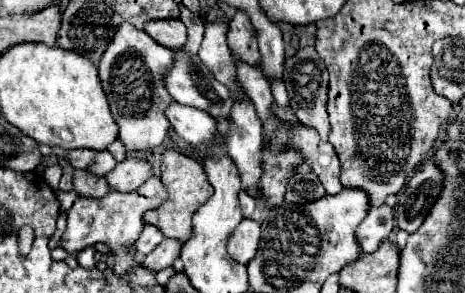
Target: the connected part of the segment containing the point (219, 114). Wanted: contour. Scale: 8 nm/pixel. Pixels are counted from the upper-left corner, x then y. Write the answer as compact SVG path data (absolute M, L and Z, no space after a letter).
M186 48L174 50L174 64L172 64L172 70L168 70L168 74L164 76L164 86L166 86L168 94L180 104L194 106L198 110L206 110L214 118L228 118L228 114L230 114L232 100L230 100L226 86L220 84L214 78L214 74L198 60L198 56L192 56Z

